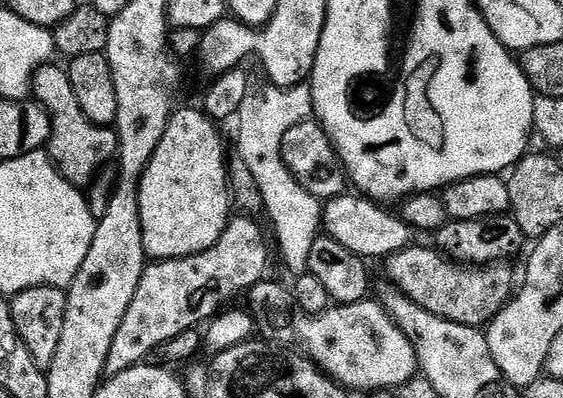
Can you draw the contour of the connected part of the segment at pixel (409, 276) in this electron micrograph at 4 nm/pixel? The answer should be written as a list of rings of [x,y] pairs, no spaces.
[[[419,244],[389,255],[382,264],[387,281],[428,312],[448,321],[477,327],[492,321],[511,297],[514,282],[512,286],[512,272],[506,265],[499,262],[468,267],[453,262],[433,247],[424,248]]]

